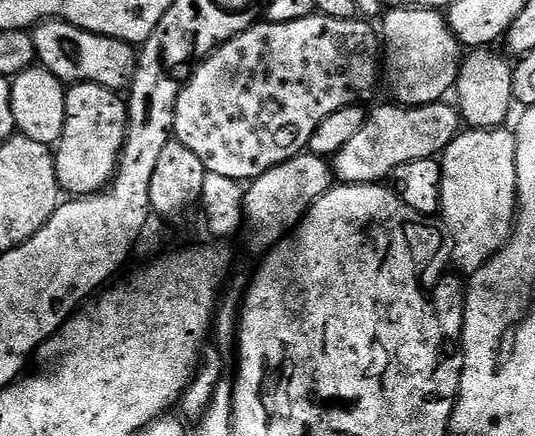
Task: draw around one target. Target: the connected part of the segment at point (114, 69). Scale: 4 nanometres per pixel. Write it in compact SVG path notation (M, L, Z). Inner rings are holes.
M46 20L31 29L36 47L36 59L39 67L45 68L50 74L54 74L65 85L90 83L98 86L106 86L113 90L124 90L131 85L132 76L136 72L138 52L133 45L124 40L115 40L109 36L95 36L93 32L82 30L73 24L67 24L65 20Z

